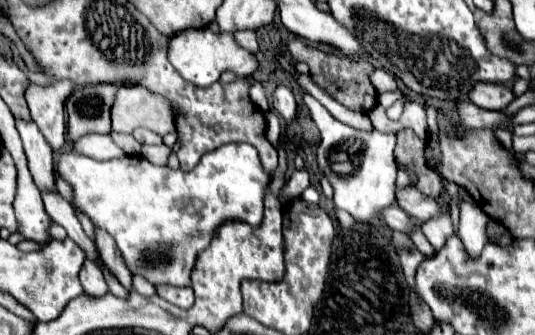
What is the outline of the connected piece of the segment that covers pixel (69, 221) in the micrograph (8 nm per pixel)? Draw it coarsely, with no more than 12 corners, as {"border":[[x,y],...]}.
{"border":[[42,192],[44,210],[96,260],[96,248],[84,234],[72,204],[60,194]]}

